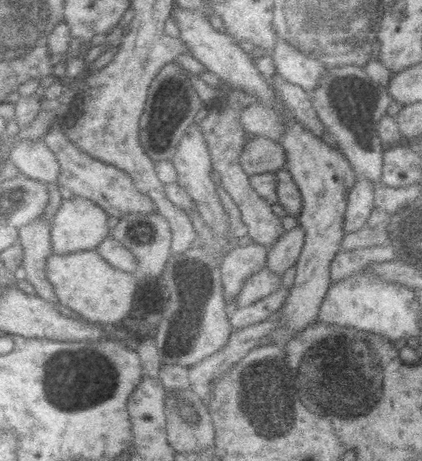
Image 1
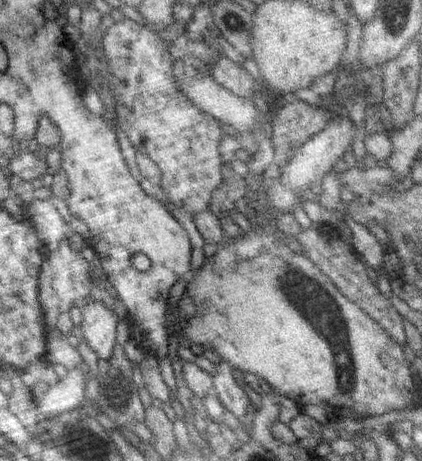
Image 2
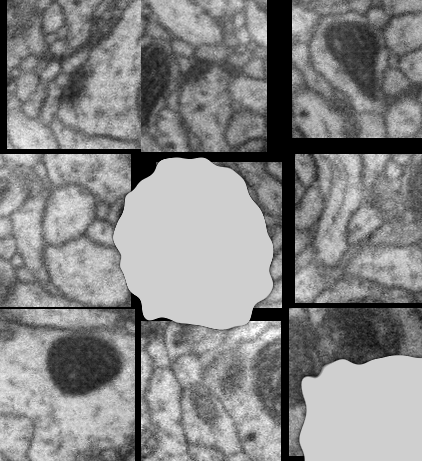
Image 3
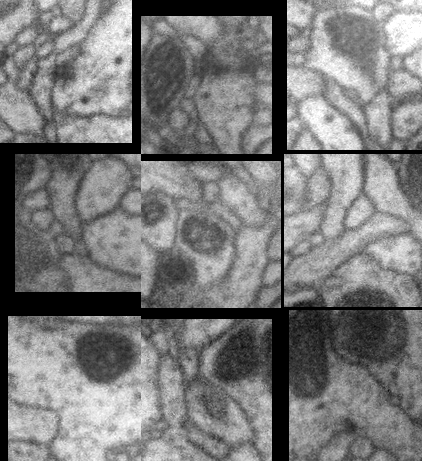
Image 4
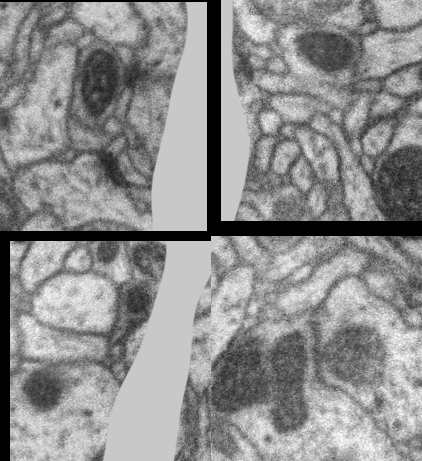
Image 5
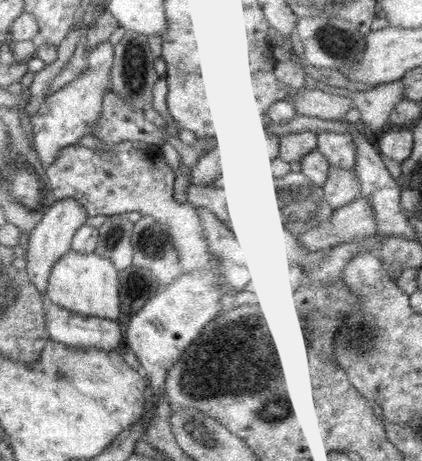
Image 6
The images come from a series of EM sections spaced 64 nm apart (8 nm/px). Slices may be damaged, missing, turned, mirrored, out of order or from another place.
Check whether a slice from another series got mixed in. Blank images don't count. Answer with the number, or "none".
2

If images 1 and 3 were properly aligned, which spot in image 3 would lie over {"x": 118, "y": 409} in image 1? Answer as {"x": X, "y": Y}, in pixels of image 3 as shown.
{"x": 126, "y": 390}

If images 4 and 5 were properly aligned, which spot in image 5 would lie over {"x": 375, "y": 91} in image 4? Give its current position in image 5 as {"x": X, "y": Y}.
{"x": 353, "y": 109}

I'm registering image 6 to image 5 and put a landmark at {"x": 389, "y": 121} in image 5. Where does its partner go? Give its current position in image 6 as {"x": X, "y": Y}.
{"x": 410, "y": 123}

